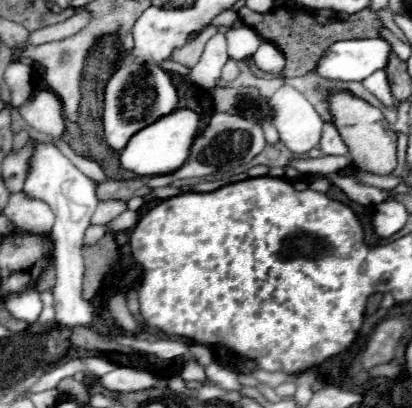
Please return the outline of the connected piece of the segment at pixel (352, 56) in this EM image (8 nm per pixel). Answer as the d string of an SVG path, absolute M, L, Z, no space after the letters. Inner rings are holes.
M352 39L334 43L320 59L316 71L330 81L364 81L378 69L386 69L392 45L382 39Z

